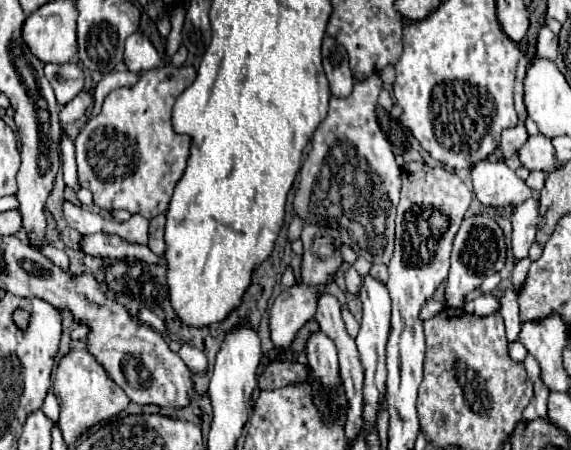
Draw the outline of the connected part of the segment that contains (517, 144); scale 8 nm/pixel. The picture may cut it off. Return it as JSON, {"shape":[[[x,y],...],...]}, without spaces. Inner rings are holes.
{"shape":[[[518,123],[516,127],[510,127],[510,129],[504,129],[502,131],[502,153],[504,153],[504,161],[514,155],[528,139],[528,133],[526,133],[526,127],[524,123]]]}

